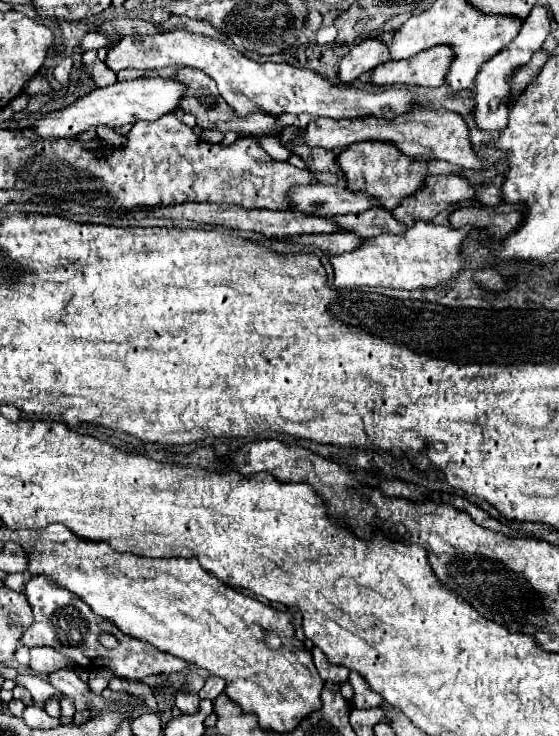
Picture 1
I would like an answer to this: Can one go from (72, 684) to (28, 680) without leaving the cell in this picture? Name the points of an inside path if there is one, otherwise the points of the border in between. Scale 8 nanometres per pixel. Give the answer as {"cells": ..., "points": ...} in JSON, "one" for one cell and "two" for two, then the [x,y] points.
{"cells":"two","points":[[45,678],[46,681],[49,681],[63,696]]}

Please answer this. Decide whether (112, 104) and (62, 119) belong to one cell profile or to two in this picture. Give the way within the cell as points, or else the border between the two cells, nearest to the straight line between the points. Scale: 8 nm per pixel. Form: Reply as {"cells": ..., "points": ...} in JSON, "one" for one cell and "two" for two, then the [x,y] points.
{"cells":"one","points":[[87,111]]}

